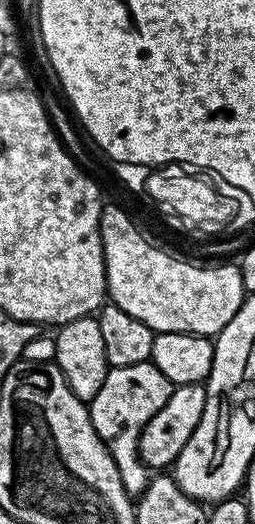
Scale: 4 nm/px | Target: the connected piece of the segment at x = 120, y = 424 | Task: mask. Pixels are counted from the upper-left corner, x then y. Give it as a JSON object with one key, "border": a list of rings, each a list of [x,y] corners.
{"border":[[[152,361],[110,366],[99,392],[95,392],[95,396],[87,403],[95,432],[114,458],[123,488],[130,496],[144,493],[151,479],[149,467],[139,456],[139,436],[147,420],[151,420],[151,416],[155,416],[155,412],[167,404],[174,389],[173,383],[163,376],[163,372],[159,372],[159,368],[153,366]]]}

